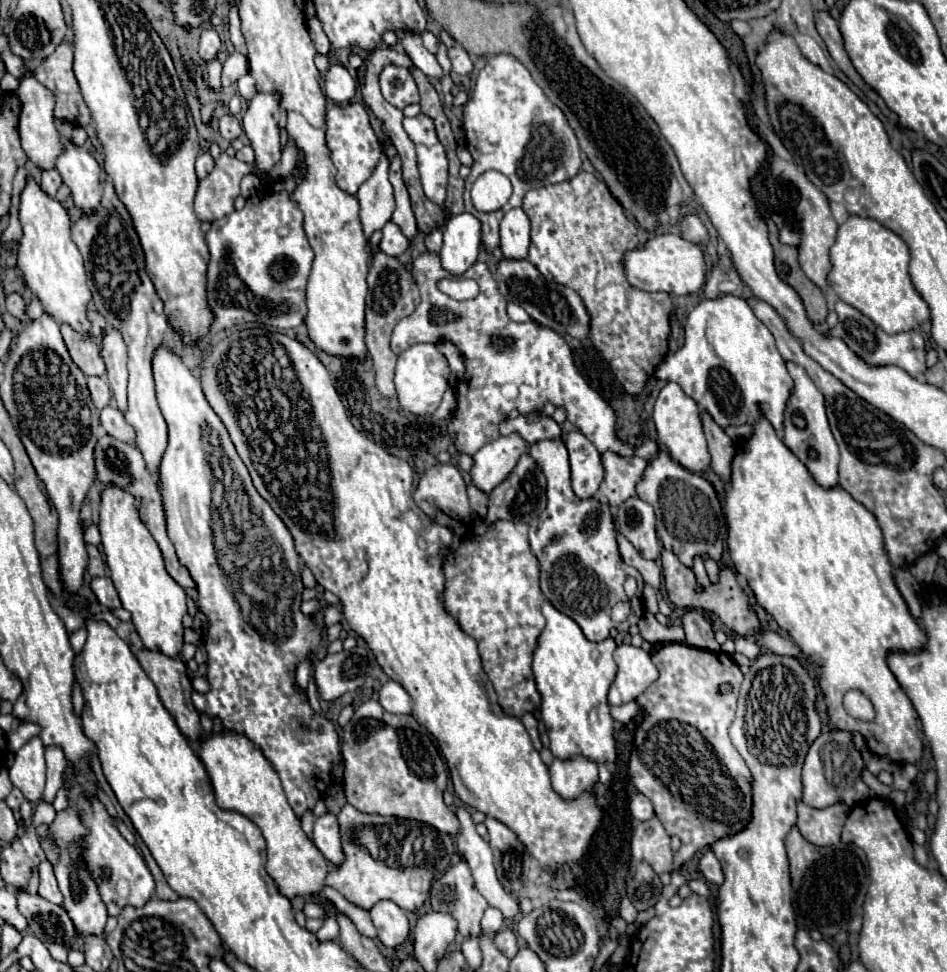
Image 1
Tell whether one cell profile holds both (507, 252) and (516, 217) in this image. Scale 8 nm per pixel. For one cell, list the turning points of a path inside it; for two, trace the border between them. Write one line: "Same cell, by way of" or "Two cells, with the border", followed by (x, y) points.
Same cell, by way of (523, 237)

